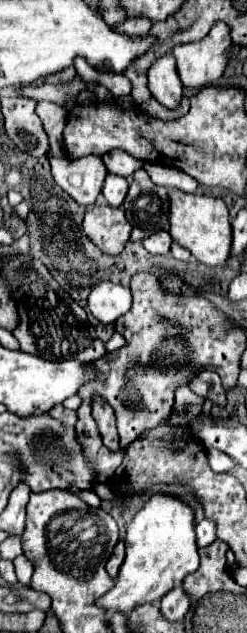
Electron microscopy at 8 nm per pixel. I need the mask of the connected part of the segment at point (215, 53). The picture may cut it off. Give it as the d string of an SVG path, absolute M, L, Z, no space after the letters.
M215 23L203 39L173 47L177 73L183 87L203 89L217 83L227 65L225 51L229 45L229 29L223 23Z

